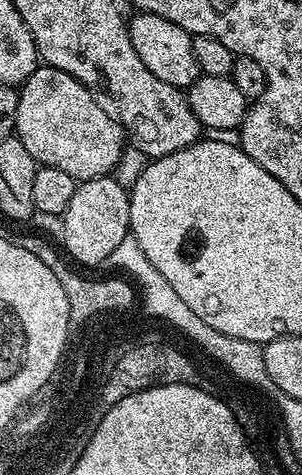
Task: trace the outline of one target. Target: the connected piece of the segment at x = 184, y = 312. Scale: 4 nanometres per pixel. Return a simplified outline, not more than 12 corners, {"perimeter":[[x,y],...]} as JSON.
{"perimeter":[[134,237],[109,261],[147,291],[147,307],[179,323],[240,384],[268,386],[260,344],[205,325],[149,265]]}

